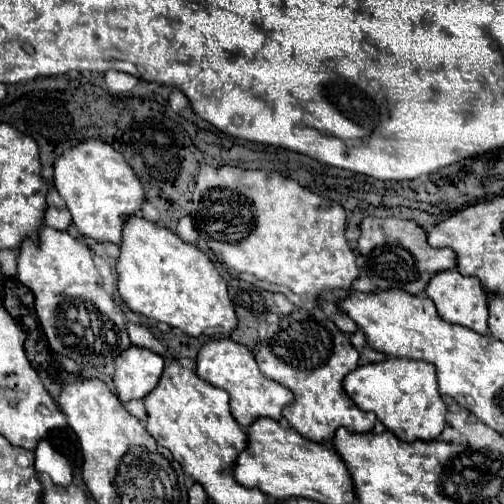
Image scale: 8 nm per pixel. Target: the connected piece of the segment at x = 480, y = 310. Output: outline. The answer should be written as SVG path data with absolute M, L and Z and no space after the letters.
M449 270L449 272L441 272L435 274L427 286L427 296L435 302L437 312L443 320L451 322L451 324L459 324L465 328L475 330L477 334L487 334L489 326L487 326L487 296L479 284L477 278L473 276L463 276L457 270Z

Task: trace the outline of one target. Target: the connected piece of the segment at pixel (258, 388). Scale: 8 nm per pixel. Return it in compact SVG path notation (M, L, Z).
M211 340L203 344L197 356L197 376L205 382L223 388L231 396L231 414L241 428L249 428L257 418L281 420L283 406L293 402L293 392L283 388L279 382L263 376L249 348L233 340Z

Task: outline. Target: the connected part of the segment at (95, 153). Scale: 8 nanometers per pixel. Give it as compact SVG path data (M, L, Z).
M87 140L65 152L55 162L55 186L71 212L79 234L97 242L121 242L125 218L139 216L145 202L145 190L133 168L113 146L101 140Z

